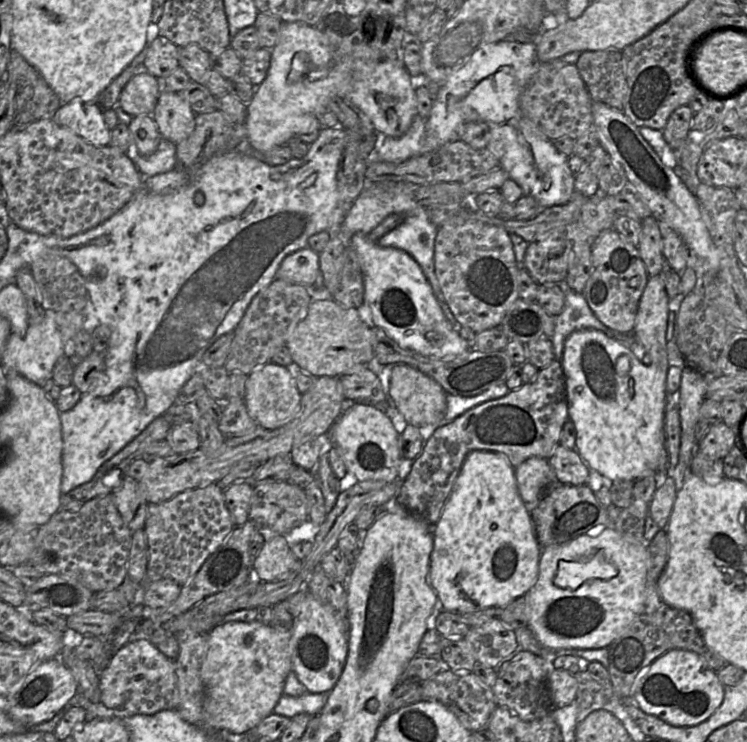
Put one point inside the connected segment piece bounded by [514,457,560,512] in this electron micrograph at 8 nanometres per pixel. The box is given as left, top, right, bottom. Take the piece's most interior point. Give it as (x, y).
(533, 476)

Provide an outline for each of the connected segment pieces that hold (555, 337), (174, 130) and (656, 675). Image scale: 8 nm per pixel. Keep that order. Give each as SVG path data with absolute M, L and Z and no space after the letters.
M565 280L558 283L565 293L565 306L562 312L555 317L555 328L550 338L553 344L554 355L561 362L566 339L577 330L596 329L609 335L619 334L606 327L594 315L582 293L570 289Z
M166 89L161 91L151 116L162 138L174 144L186 139L195 128L196 114L190 105L179 94Z
M670 649L642 670L636 678L633 702L645 713L673 726L695 726L721 705L724 686L708 663L689 650Z

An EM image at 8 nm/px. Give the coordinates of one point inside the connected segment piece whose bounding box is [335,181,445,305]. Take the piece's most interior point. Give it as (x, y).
(416, 234)

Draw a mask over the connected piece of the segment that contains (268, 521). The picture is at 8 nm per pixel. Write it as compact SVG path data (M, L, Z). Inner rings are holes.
M288 481L254 484L249 520L278 535L289 532L308 520L305 491Z

